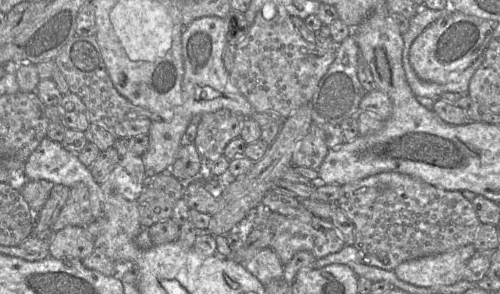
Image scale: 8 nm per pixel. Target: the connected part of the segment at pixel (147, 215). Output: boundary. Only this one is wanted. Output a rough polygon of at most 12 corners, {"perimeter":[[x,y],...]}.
{"perimeter":[[147,174],[137,199],[141,225],[172,218],[185,183]]}

